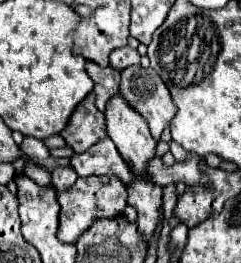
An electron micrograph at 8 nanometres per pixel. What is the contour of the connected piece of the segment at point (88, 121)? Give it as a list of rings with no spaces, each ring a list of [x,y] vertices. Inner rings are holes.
[[[90,93],[72,113],[68,127],[60,133],[68,147],[74,149],[74,153],[84,153],[94,143],[102,141],[102,137],[108,137],[104,127],[104,113],[94,105],[94,95]]]

